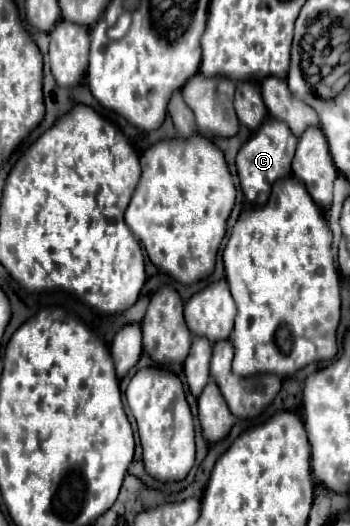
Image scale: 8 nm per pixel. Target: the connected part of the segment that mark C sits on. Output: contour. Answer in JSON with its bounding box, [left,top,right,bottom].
[235,119,297,207]

